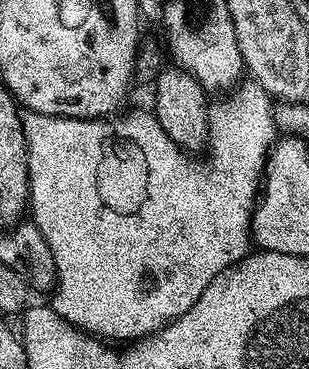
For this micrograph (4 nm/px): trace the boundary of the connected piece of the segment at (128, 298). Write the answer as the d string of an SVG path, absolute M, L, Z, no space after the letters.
M252 79L246 80L230 97L233 97L230 101L221 101L218 105L216 102L209 106L209 139L207 142L209 162L207 162L206 165L201 161L197 161L201 159L194 159L190 154L186 153L185 150L180 149L171 139L171 135L167 135L167 131L163 131L163 127L159 127L156 116L149 111L146 111L146 113L129 113L130 111L125 111L120 115L110 115L108 117L52 117L51 115L43 115L36 111L25 111L21 113L21 126L23 127L23 135L27 143L27 163L29 164L29 203L27 209L31 214L31 220L39 227L39 231L43 231L43 239L47 239L47 247L51 249L51 255L55 257L57 283L55 292L52 294L52 297L54 297L53 301L51 300L51 307L64 321L77 326L78 329L98 339L104 339L109 343L118 343L117 341L125 341L121 343L132 343L142 337L148 337L149 334L157 332L158 329L162 329L164 325L170 325L179 315L191 311L191 307L195 307L195 299L199 299L199 295L203 295L203 291L207 291L207 283L211 283L211 279L215 279L215 275L219 275L224 269L235 264L235 262L242 261L242 259L250 253L251 226L253 223L255 202L258 200L263 188L265 161L269 157L270 149L272 149L275 144L275 138L278 136L279 130L277 124L273 121L274 106L272 105L271 98L268 93L262 91L256 81Z

